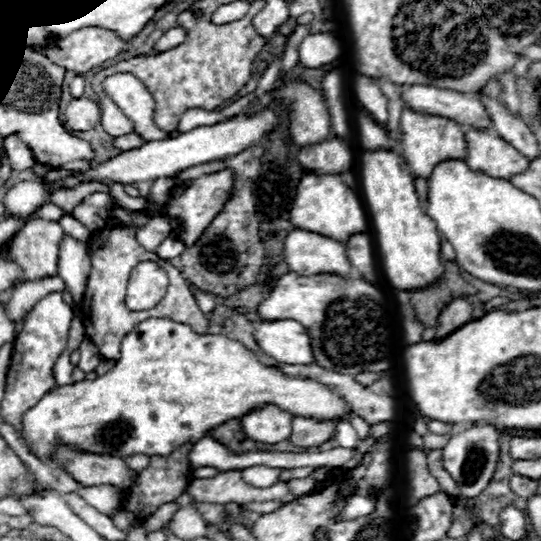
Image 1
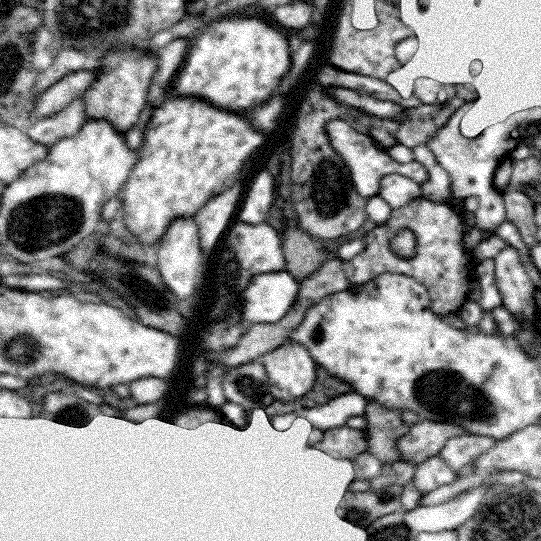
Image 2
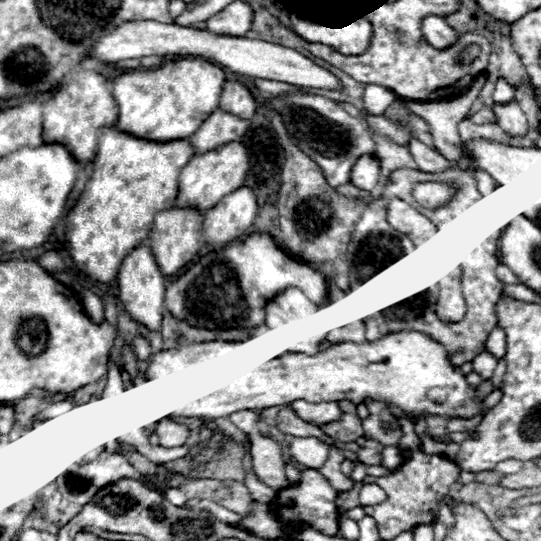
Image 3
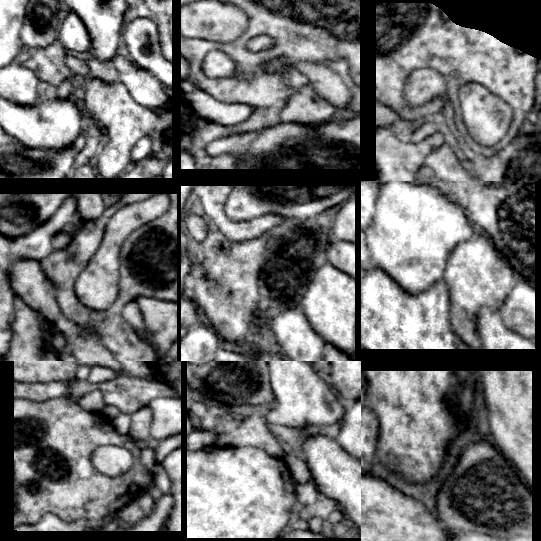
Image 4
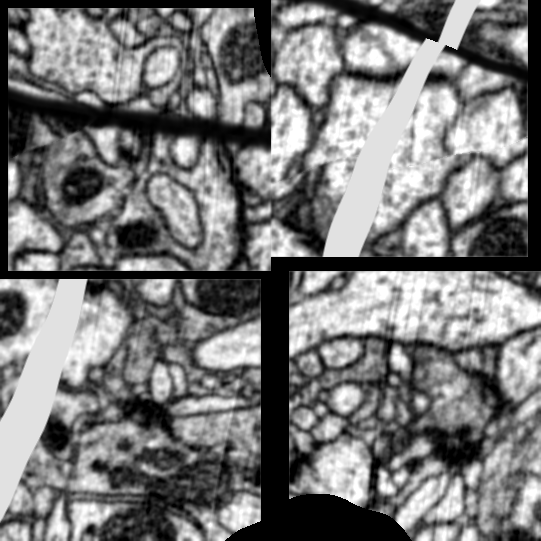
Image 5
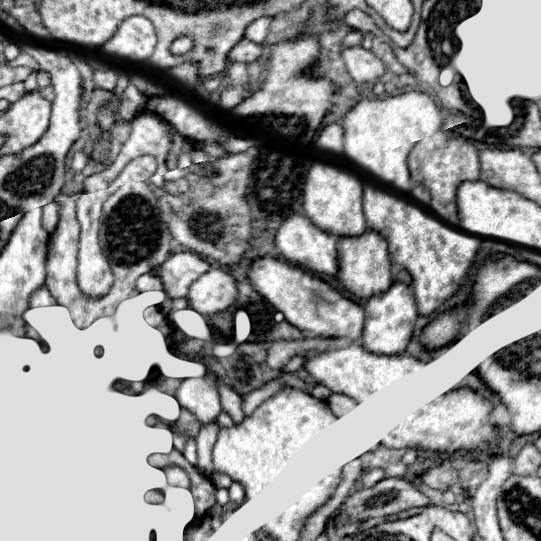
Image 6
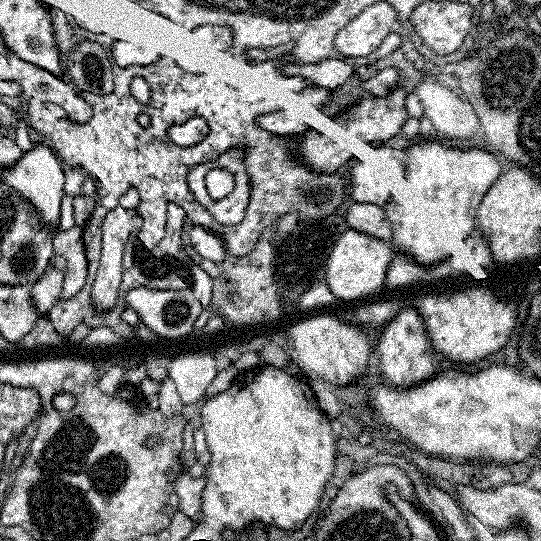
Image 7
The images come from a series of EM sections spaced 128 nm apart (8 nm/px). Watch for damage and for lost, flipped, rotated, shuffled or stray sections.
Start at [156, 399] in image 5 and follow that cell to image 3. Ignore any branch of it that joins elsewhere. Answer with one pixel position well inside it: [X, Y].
[172, 435]

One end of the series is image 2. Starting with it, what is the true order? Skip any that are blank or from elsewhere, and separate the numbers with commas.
2, 1, 5, 3, 6, 4, 7

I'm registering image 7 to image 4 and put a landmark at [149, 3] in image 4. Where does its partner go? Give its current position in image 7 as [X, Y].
[84, 31]

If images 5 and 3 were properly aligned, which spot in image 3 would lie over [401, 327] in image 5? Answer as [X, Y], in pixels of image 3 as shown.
[371, 395]

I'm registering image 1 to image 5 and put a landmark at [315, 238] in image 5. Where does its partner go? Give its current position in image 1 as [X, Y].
[453, 332]

